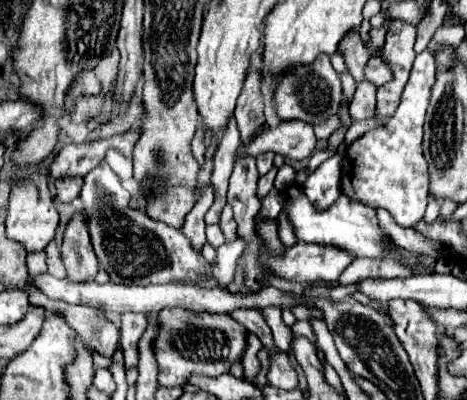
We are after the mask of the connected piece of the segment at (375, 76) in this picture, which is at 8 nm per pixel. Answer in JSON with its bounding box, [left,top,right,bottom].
[366,59,392,87]

